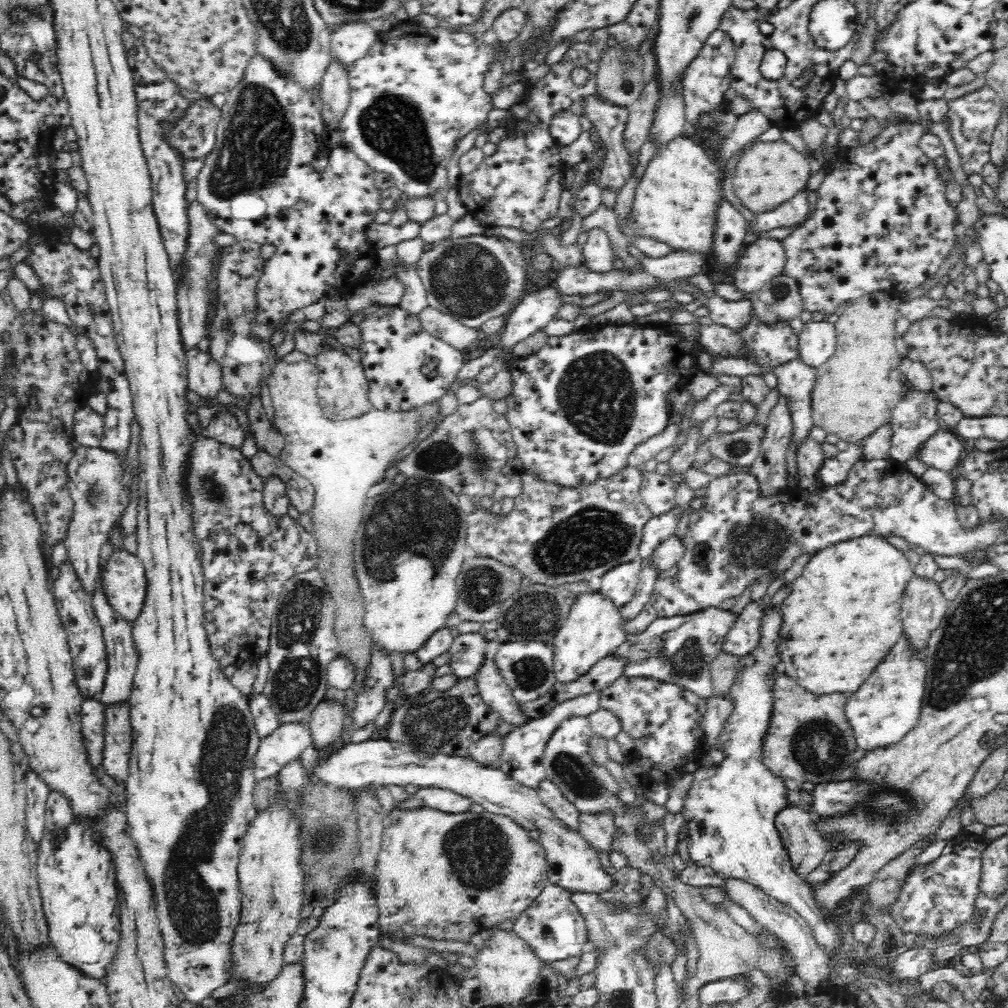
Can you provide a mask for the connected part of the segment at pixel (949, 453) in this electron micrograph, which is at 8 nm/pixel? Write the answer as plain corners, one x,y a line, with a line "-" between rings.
938,429
928,440
920,444
920,448
912,454
926,466
953,473
958,460
967,451
968,446
950,433
949,430

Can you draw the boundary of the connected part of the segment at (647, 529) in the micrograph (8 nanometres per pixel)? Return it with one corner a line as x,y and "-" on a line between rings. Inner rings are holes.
676,506
672,511
653,516
642,530
642,538
638,546
638,556
635,560
640,563
648,562
652,553
664,540
676,532
678,521
685,508

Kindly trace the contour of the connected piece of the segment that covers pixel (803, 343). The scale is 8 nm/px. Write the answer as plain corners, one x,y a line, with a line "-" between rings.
808,321
799,334
799,359
802,364
816,369
836,351
837,339
834,323

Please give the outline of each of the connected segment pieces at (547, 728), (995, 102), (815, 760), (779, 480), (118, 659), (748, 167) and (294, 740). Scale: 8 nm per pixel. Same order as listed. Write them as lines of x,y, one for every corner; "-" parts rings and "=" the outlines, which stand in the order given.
595,691
591,694
578,696
577,698
562,702
562,704
560,704
558,708
554,708
546,718
527,722
514,731
510,731
502,738
503,752
497,767
502,772
509,774
510,778
521,782
524,786
536,789
538,784
547,777
543,766
543,757
549,736
566,718
571,718
573,715
588,717
590,714
600,710
600,694
602,694
602,692
=
982,87
962,97
947,102
949,109
949,134
961,158
963,171
967,175
980,173
990,161
993,132
996,130
1002,111
1002,100
995,90
=
782,669
770,671
768,676
773,678
773,706
769,716
768,731
761,739
761,761
768,772
785,780
796,780
798,784
813,782
815,785
823,782
834,782
848,766
854,764
853,756
857,745
852,728
845,716
845,703
848,694
816,695
798,686
=
779,394
778,404
772,408
768,417
763,440
756,460
748,466
748,471
754,475
760,486
763,487
764,495
774,494
785,490
788,486
786,474
786,450
793,436
793,422
789,398
785,394
=
100,581
96,583
95,597
91,599
95,615
100,623
101,632
104,639
104,646
106,651
107,672
105,682
103,683
103,692
100,696
100,702
105,706
115,704
115,702
129,701
132,693
133,679
136,672
138,657
132,640
132,626
133,623
121,617
108,604
108,599
100,589
=
783,139
751,144
752,148
748,148
742,154
732,182
734,182
734,192
742,200
742,204
758,215
776,210
778,206
788,203
795,194
805,190
811,176
810,155
798,152
792,144
788,144
=
308,721
282,724
261,740
255,758
255,777
260,781
279,773
284,766
302,758
304,750
314,747

